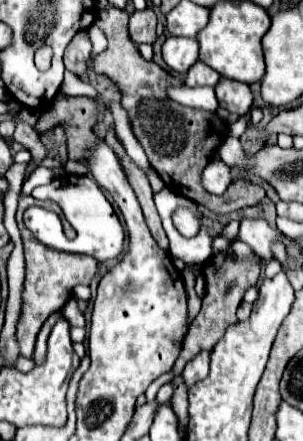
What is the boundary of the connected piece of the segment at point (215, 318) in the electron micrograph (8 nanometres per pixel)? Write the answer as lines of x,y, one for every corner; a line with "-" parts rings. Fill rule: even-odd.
215,255
211,257
205,265
203,265
203,275
207,281
207,295
203,297
203,307
199,311
199,315
195,317
195,321
191,323
185,339
183,339
183,349
173,365
175,375
179,375
185,367
187,361
191,361
191,357
195,357
199,351
211,351
215,347
215,343
223,337
225,329
237,321
235,311
243,299
243,293
257,283
261,273
261,265
253,263
253,261
243,261
237,259
233,255

